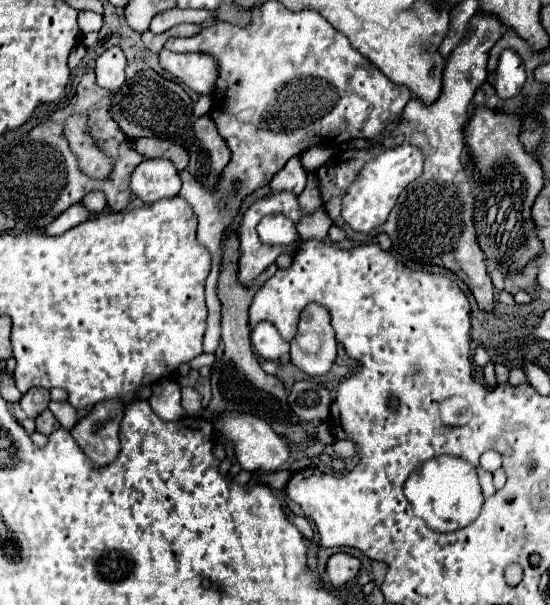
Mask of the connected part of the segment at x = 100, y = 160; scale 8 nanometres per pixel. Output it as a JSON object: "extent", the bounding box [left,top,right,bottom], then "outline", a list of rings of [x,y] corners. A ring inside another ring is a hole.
{"extent":[64,115,114,179],"outline":[[[70,115],[64,121],[64,133],[66,133],[70,149],[78,157],[80,169],[84,169],[88,177],[104,179],[112,173],[114,161],[112,157],[106,157],[106,153],[98,149],[98,143],[88,133],[88,123],[84,115]]]}

